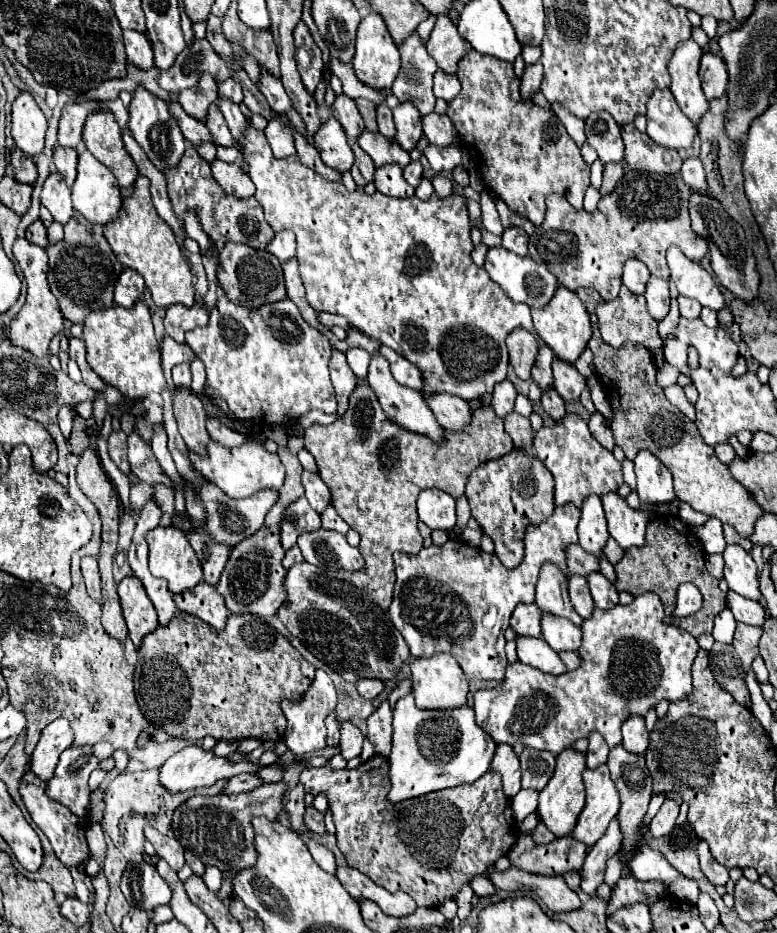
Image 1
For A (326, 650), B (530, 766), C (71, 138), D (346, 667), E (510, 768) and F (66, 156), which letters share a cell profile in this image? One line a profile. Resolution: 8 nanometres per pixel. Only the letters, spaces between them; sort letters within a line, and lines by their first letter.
A D
B
C
E
F

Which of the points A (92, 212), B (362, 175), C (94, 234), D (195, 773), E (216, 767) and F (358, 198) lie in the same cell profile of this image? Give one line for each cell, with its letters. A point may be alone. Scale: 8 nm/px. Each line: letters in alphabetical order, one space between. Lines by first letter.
A
B
C
D E
F

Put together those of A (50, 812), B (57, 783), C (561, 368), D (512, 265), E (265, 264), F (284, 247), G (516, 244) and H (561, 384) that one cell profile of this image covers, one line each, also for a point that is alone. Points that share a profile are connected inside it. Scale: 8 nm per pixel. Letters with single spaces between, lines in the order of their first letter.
A
B
C H
D
E
F
G

